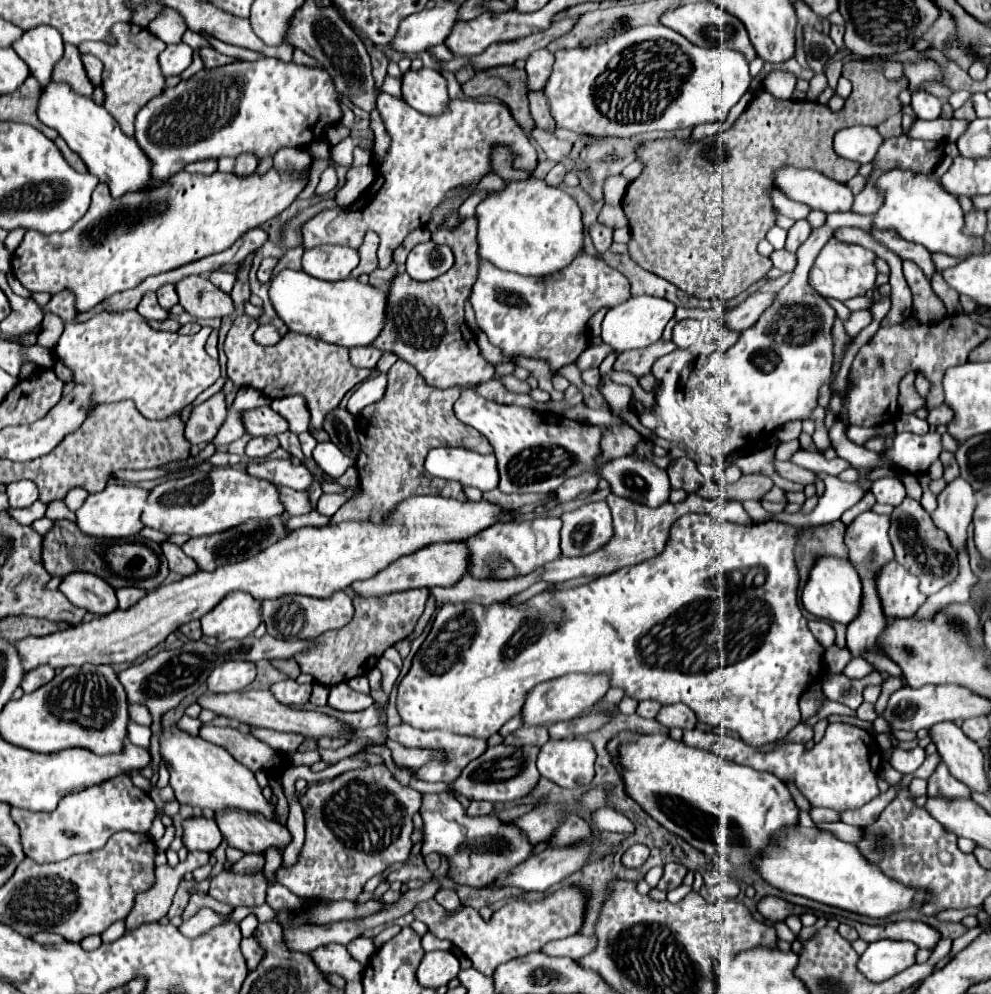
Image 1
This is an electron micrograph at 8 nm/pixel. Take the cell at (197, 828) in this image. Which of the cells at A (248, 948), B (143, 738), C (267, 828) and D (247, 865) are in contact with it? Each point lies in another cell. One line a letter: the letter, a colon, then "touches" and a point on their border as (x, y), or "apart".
A: apart
B: apart
C: touches (219, 829)
D: apart

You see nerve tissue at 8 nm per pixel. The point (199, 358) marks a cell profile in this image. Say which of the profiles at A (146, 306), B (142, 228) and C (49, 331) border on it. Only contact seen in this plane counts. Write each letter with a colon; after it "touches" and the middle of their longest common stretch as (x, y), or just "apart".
A: touches (141, 315)
B: touches (75, 297)
C: touches (63, 326)

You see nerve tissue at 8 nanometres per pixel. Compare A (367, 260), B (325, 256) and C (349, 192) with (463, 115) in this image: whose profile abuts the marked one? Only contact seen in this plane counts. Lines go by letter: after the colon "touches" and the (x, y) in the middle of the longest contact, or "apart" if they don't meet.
A: touches (377, 247)
B: touches (332, 244)
C: touches (364, 190)

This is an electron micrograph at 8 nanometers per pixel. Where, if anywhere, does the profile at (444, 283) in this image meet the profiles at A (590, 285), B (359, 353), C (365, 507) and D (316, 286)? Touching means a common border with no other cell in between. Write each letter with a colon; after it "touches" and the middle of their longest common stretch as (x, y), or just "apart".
A: touches (475, 279)
B: touches (377, 348)
C: touches (424, 378)
D: touches (383, 319)

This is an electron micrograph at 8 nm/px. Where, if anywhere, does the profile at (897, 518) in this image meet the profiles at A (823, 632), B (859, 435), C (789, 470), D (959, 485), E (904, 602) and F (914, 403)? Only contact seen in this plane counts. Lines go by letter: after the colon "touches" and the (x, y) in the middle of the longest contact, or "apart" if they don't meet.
A: apart
B: apart
C: apart
D: touches (945, 532)
E: touches (913, 574)
F: apart

